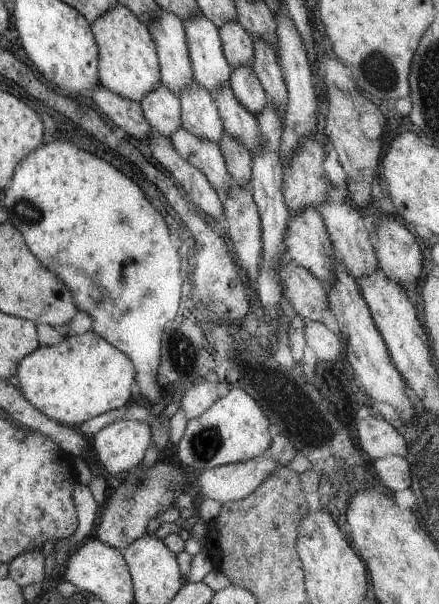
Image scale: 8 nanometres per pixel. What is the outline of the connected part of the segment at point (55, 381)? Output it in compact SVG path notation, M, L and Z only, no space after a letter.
M91 330L82 335L69 335L59 346L40 346L19 362L16 375L20 391L37 410L58 423L76 428L100 414L127 406L136 382L135 366L127 355Z

